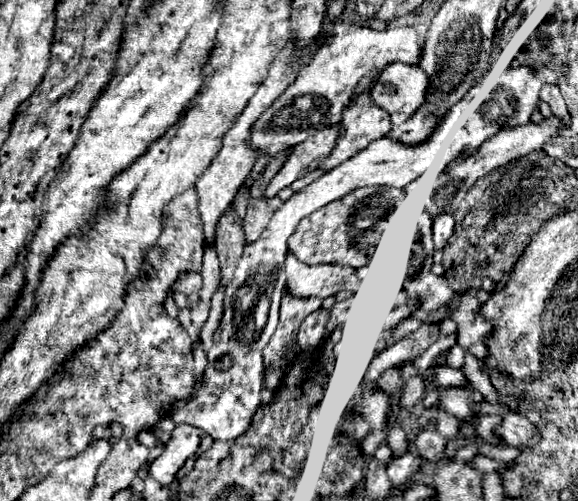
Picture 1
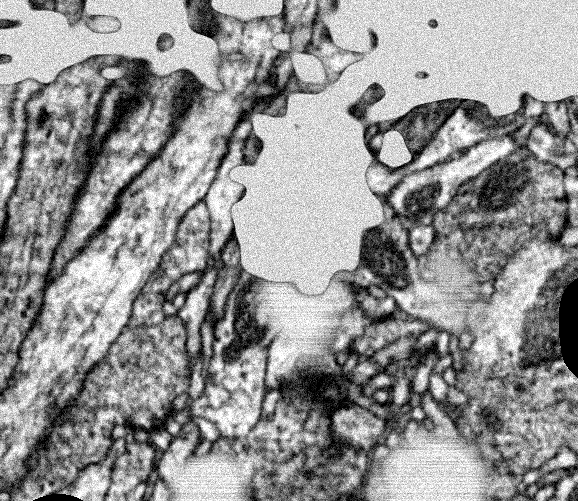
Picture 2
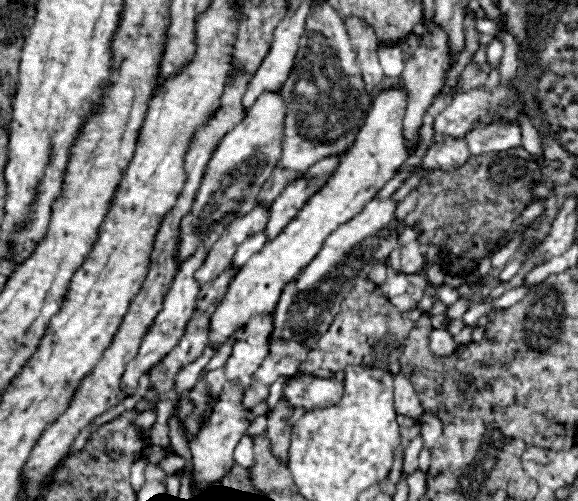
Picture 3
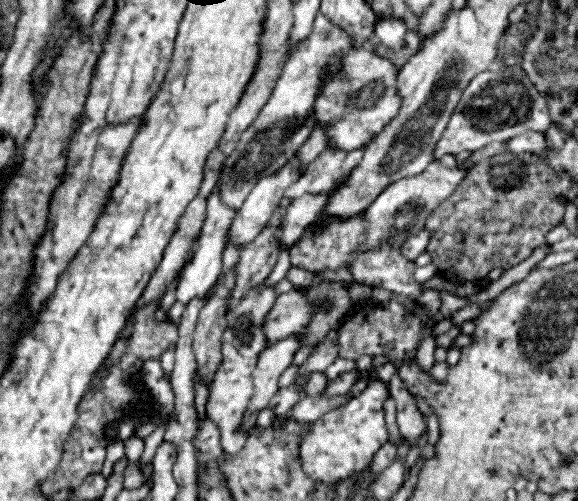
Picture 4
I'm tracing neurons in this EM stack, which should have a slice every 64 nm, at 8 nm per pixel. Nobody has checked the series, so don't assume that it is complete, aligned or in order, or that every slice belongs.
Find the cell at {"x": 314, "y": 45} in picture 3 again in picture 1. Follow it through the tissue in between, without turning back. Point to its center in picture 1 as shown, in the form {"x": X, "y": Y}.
{"x": 400, "y": 91}

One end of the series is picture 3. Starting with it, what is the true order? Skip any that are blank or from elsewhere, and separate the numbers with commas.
3, 4, 2, 1

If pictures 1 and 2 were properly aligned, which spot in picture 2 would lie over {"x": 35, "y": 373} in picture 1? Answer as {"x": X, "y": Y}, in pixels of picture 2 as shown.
{"x": 49, "y": 387}

